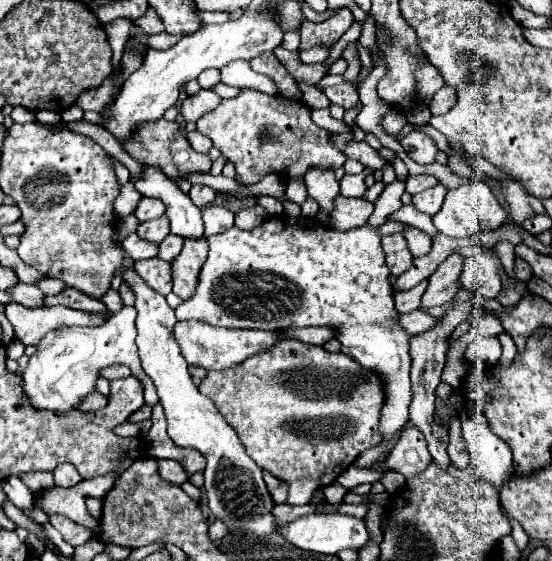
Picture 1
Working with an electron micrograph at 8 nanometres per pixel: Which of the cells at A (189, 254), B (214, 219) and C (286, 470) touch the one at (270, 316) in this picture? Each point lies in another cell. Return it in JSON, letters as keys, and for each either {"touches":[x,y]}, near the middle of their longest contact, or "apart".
{"A":{"touches":[204,263]},"B":{"touches":[220,232]},"C":{"touches":[383,388]}}

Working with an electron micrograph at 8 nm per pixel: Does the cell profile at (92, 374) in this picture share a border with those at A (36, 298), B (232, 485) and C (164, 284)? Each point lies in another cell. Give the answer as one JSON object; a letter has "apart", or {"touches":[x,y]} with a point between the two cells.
{"A":"apart","B":{"touches":[139,358]},"C":"apart"}

